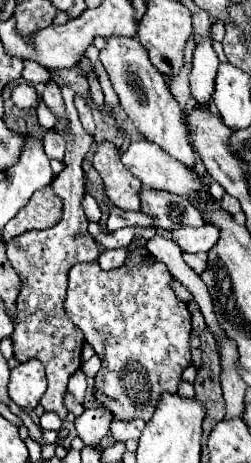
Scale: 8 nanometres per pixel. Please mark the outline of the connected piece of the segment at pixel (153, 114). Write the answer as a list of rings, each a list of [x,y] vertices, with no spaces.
[[[111,36],[105,40],[105,48],[99,54],[99,60],[103,62],[111,84],[121,100],[121,108],[131,118],[135,128],[153,144],[157,144],[163,152],[173,156],[175,160],[181,160],[183,164],[195,166],[195,152],[189,144],[187,130],[183,126],[183,110],[175,96],[169,90],[167,80],[153,68],[149,62],[149,52],[141,48],[141,42],[137,38],[125,38],[125,36]]]

